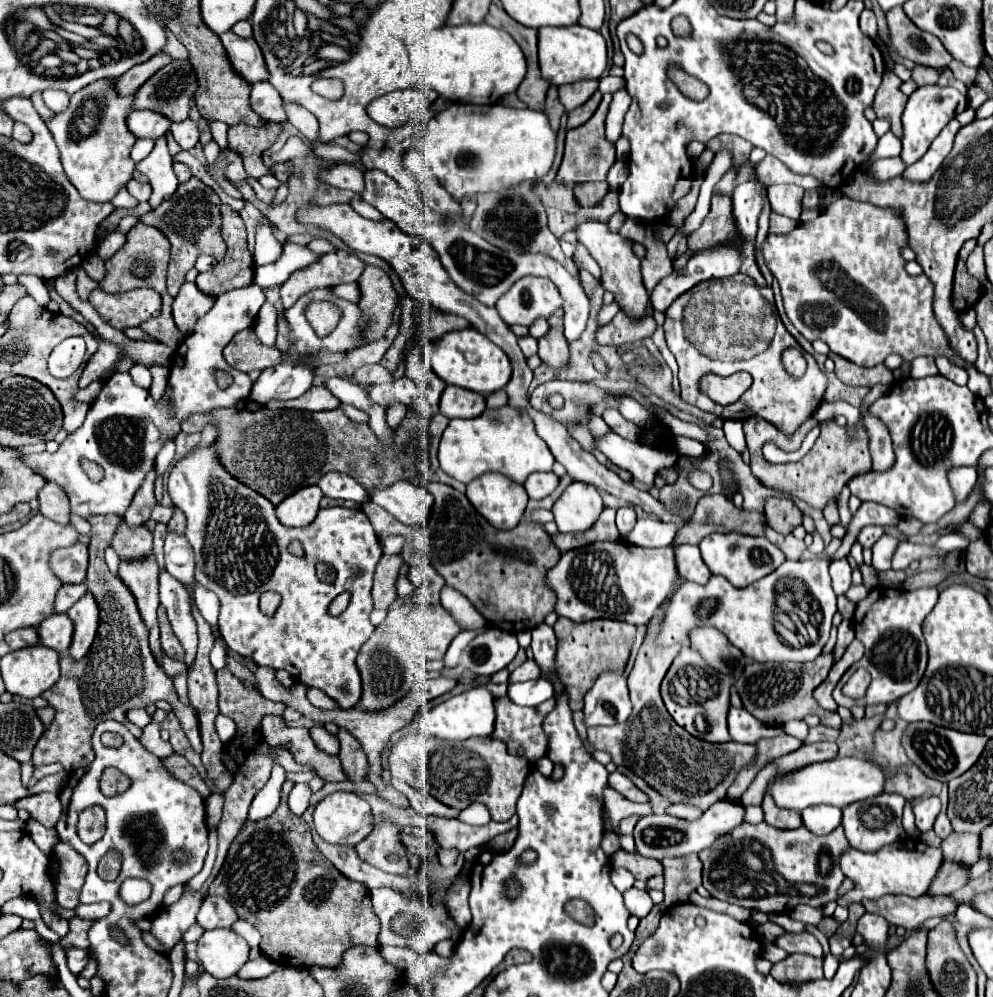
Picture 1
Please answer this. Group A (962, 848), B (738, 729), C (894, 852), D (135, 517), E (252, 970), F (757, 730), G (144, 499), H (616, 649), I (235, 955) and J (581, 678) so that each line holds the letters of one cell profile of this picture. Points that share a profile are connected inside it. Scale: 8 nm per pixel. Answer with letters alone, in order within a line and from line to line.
A
B F
C
D G
E
H J
I

